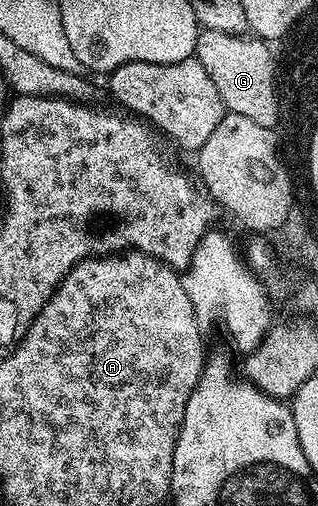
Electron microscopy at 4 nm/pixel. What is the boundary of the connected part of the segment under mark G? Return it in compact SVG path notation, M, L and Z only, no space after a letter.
M202 29L196 39L194 56L204 63L204 71L208 71L212 83L216 83L216 91L220 91L220 99L229 112L244 115L260 123L260 127L274 129L278 120L275 118L271 78L276 74L276 68L269 48L271 46L261 37Z

